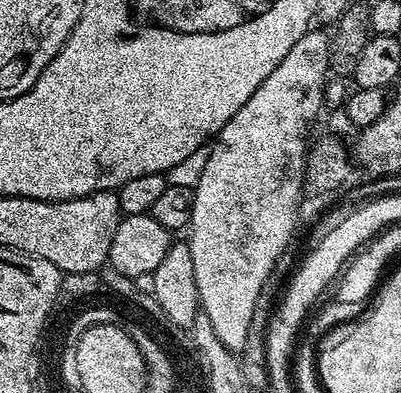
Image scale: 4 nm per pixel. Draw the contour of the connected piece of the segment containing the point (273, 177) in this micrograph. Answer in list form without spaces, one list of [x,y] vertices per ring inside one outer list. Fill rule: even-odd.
[[[311,28],[303,37],[295,43],[295,48],[279,60],[279,68],[255,88],[255,96],[235,112],[227,120],[227,124],[222,126],[220,132],[212,139],[208,147],[209,159],[201,166],[201,175],[197,178],[197,186],[192,187],[193,207],[191,208],[191,220],[187,227],[187,241],[189,251],[191,252],[191,264],[195,264],[195,284],[199,288],[199,300],[201,301],[201,310],[210,320],[210,326],[214,329],[215,336],[221,341],[230,352],[241,352],[247,344],[247,336],[251,328],[252,316],[255,315],[256,301],[259,300],[259,294],[264,286],[268,284],[272,275],[272,269],[275,268],[276,262],[287,254],[289,241],[293,238],[293,233],[297,230],[297,217],[301,214],[301,193],[307,189],[307,142],[305,146],[305,133],[309,130],[309,125],[317,118],[317,113],[321,110],[321,105],[325,102],[325,77],[330,77],[331,67],[329,64],[329,39],[330,35],[325,34],[318,28]],[[279,118],[291,118],[291,122],[283,124]]]

